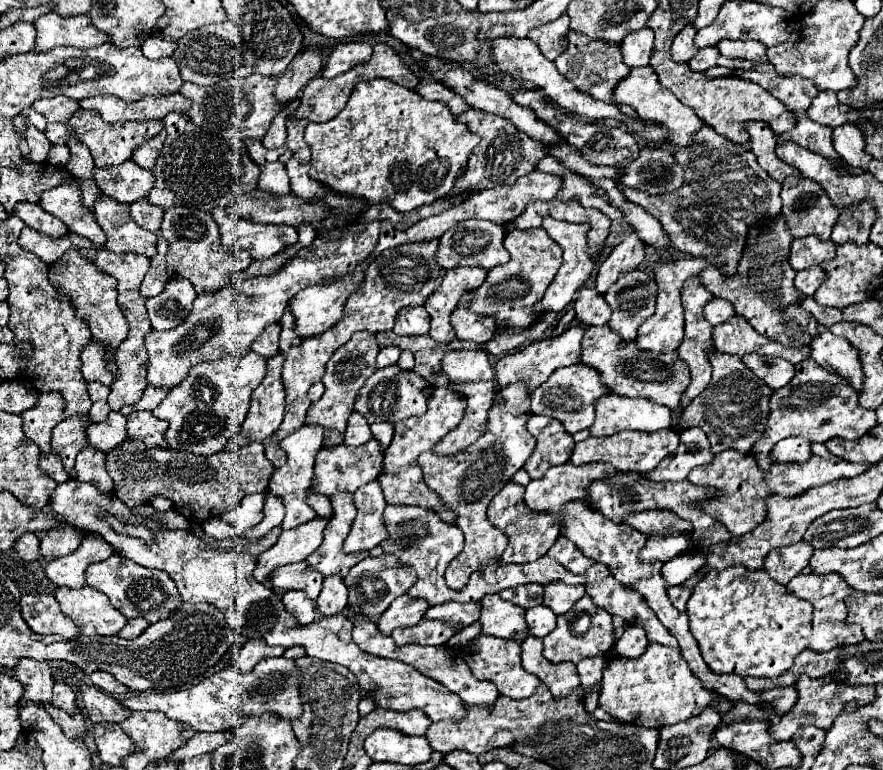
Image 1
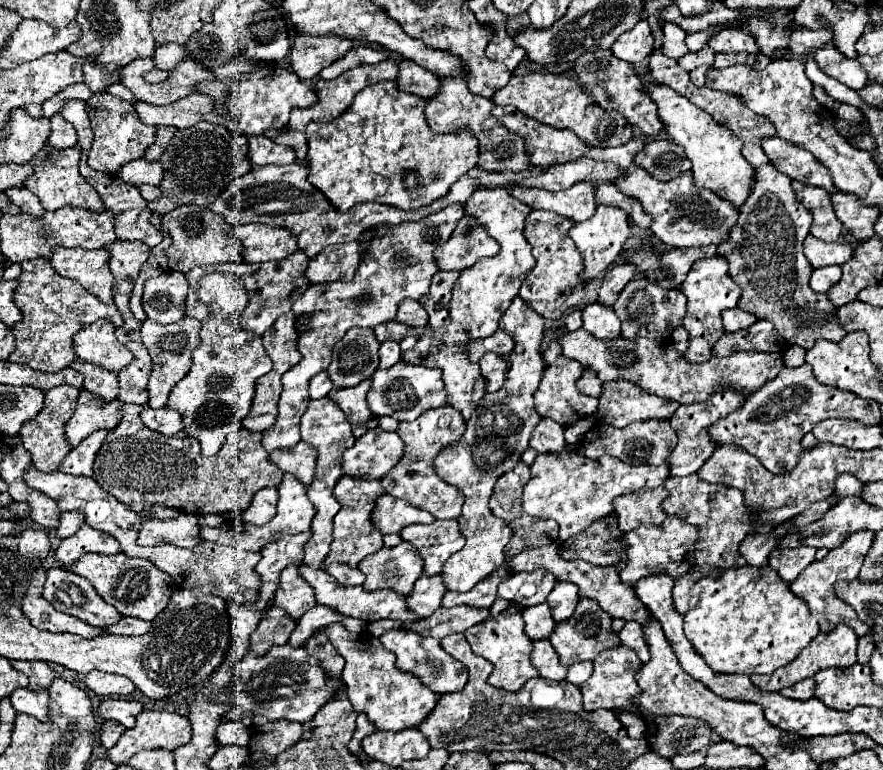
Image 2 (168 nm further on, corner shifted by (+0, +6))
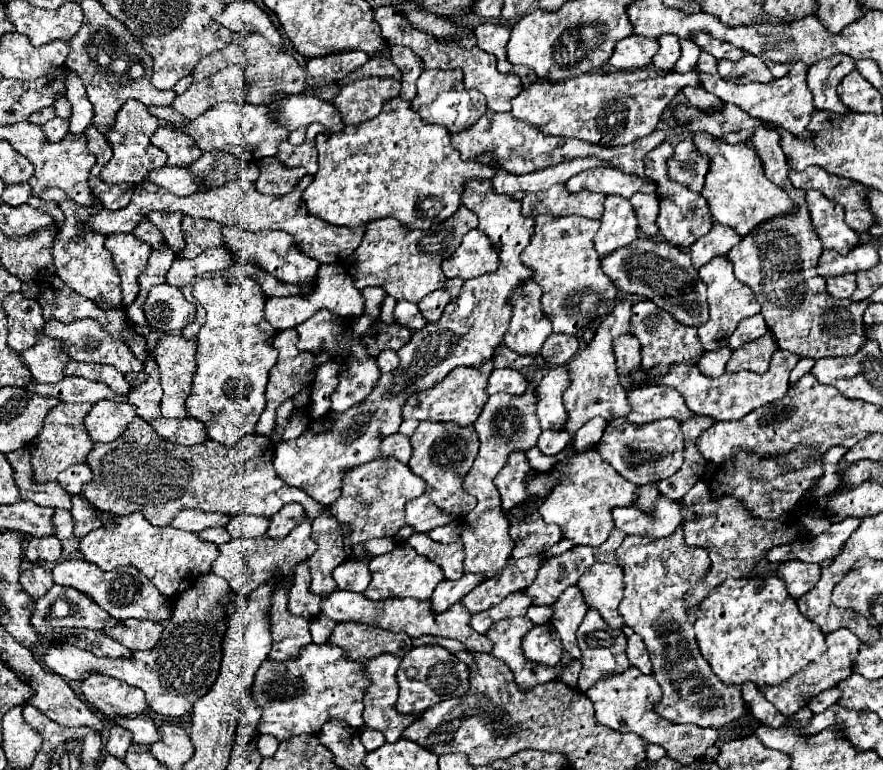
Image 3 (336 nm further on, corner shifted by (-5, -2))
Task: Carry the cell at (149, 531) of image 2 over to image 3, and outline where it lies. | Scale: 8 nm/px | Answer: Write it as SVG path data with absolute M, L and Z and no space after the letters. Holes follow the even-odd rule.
M141 513L115 517L113 529L95 529L81 539L79 551L89 563L95 563L101 571L113 571L117 567L137 567L153 585L165 595L175 597L183 593L199 575L211 571L211 563L217 559L219 549L213 543L201 541L197 533L181 531L175 527L155 527Z

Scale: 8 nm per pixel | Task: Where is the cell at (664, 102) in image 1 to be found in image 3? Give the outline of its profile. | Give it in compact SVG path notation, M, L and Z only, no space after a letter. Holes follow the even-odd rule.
M695 135L693 143L699 153L705 153L711 157L711 169L705 179L703 195L709 201L713 219L721 225L729 225L735 231L739 231L741 237L749 235L759 223L773 219L773 217L783 217L783 215L793 215L799 207L791 203L787 193L771 183L761 167L761 159L755 155L755 151L747 145L727 145L725 141L719 141L711 135Z

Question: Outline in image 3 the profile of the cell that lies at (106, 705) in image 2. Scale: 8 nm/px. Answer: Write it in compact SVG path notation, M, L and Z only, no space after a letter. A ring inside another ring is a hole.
M141 713L141 717L115 717L115 723L121 727L127 727L133 733L133 741L141 743L141 745L151 745L155 741L159 741L159 727L155 725L155 721Z

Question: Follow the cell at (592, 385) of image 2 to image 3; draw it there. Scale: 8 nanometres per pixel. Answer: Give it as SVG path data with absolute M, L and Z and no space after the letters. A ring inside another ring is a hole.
M619 301L613 311L603 319L599 325L593 341L585 347L585 351L579 351L575 359L569 361L567 371L571 385L563 393L563 403L567 409L567 433L575 435L579 427L583 427L589 419L593 417L603 417L607 421L627 417L631 413L631 405L627 403L627 393L619 385L619 375L615 367L615 353L613 353L613 343L619 335L631 333L631 303L629 301Z

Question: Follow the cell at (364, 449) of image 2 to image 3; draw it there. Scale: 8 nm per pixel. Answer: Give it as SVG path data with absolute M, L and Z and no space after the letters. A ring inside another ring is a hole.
M393 433L393 435L385 437L383 443L381 443L381 457L383 457L383 459L395 457L395 459L407 463L409 457L411 457L409 437L407 437L407 435L401 435L401 433Z

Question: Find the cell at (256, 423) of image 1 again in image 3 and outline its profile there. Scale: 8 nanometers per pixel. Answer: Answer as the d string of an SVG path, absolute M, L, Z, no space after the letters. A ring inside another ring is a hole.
M287 329L287 331L279 331L273 339L273 347L277 349L279 357L277 357L277 363L275 367L271 369L269 373L269 383L267 383L267 407L257 423L257 433L261 435L271 435L273 427L275 427L275 409L287 401L289 397L293 397L295 393L299 393L305 385L311 385L313 383L313 367L315 367L315 355L313 353L307 353L307 351L299 351L297 347L297 331L295 329Z

